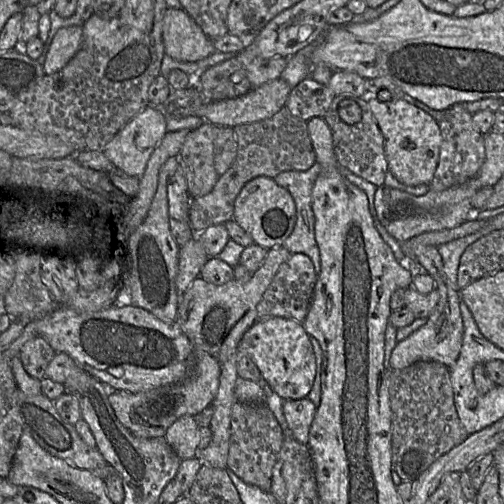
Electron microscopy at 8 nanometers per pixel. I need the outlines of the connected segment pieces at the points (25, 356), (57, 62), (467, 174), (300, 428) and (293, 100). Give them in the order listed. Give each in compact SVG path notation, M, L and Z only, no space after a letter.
M41 336L27 341L21 348L19 357L25 371L32 377L42 380L45 371L56 352Z
M72 25L60 28L54 35L43 69L45 75L62 69L78 52L83 41L83 27Z
M456 104L446 109L439 121L442 136L439 160L429 188L443 191L460 185L474 177L485 160L485 145L483 134L477 130L471 114L462 104Z
M308 397L287 399L283 403L283 414L288 428L293 438L304 445L308 443L309 430L316 410L317 407Z
M306 77L291 90L286 108L293 116L307 122L313 117L324 117L334 97L327 85Z

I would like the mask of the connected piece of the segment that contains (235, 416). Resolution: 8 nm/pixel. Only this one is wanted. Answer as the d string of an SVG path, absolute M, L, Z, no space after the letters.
M236 401L231 410L227 470L231 470L247 484L257 486L265 492L270 491L273 466L279 459L283 440L282 428L265 403Z

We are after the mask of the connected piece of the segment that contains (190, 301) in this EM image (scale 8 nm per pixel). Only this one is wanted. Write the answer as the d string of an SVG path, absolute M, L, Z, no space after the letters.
M283 245L268 250L259 269L245 283L233 279L216 285L205 281L201 276L192 282L180 297L176 318L176 324L192 347L188 371L179 382L147 391L130 393L111 390L109 403L126 428L138 437L161 437L165 436L167 429L180 417L196 416L211 407L219 387L221 366L234 355L244 333L257 321L258 303L281 264L291 255Z

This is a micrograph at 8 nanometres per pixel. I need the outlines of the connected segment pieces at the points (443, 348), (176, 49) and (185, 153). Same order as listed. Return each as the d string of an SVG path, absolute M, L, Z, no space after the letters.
M430 245L418 247L416 261L435 281L435 288L439 295L438 302L427 317L426 323L396 344L390 356L389 369L400 370L422 360L436 361L450 368L455 364L462 345L463 323L459 310L460 292L455 290L449 282L437 247Z
M168 7L162 38L165 54L180 62L196 62L216 51L212 41L182 8Z
M206 122L191 130L179 154L191 198L211 192L219 177L214 166L214 127Z

